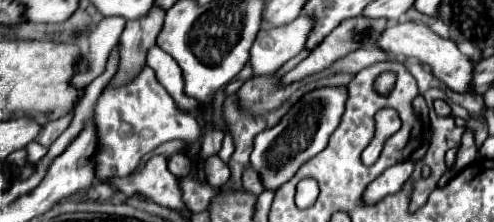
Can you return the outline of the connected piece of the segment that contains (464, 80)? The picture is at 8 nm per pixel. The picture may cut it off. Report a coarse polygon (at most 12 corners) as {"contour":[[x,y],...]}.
{"contour":[[423,23],[383,31],[379,47],[427,63],[451,91],[473,93],[473,61]]}

